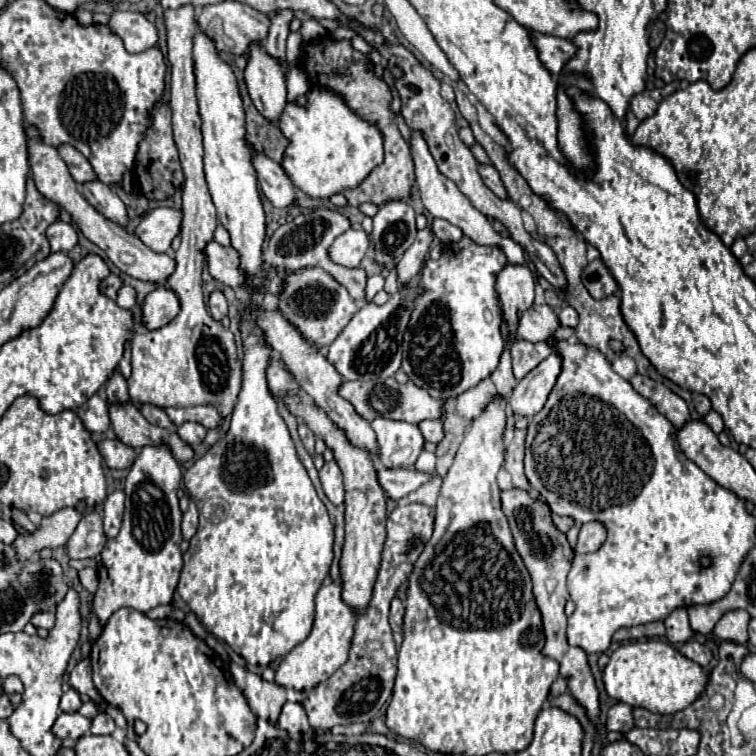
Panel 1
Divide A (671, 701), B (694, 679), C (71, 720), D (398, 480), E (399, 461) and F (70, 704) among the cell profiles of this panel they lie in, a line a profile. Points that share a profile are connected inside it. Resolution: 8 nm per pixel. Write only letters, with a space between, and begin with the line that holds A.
A B
C
D
E
F

